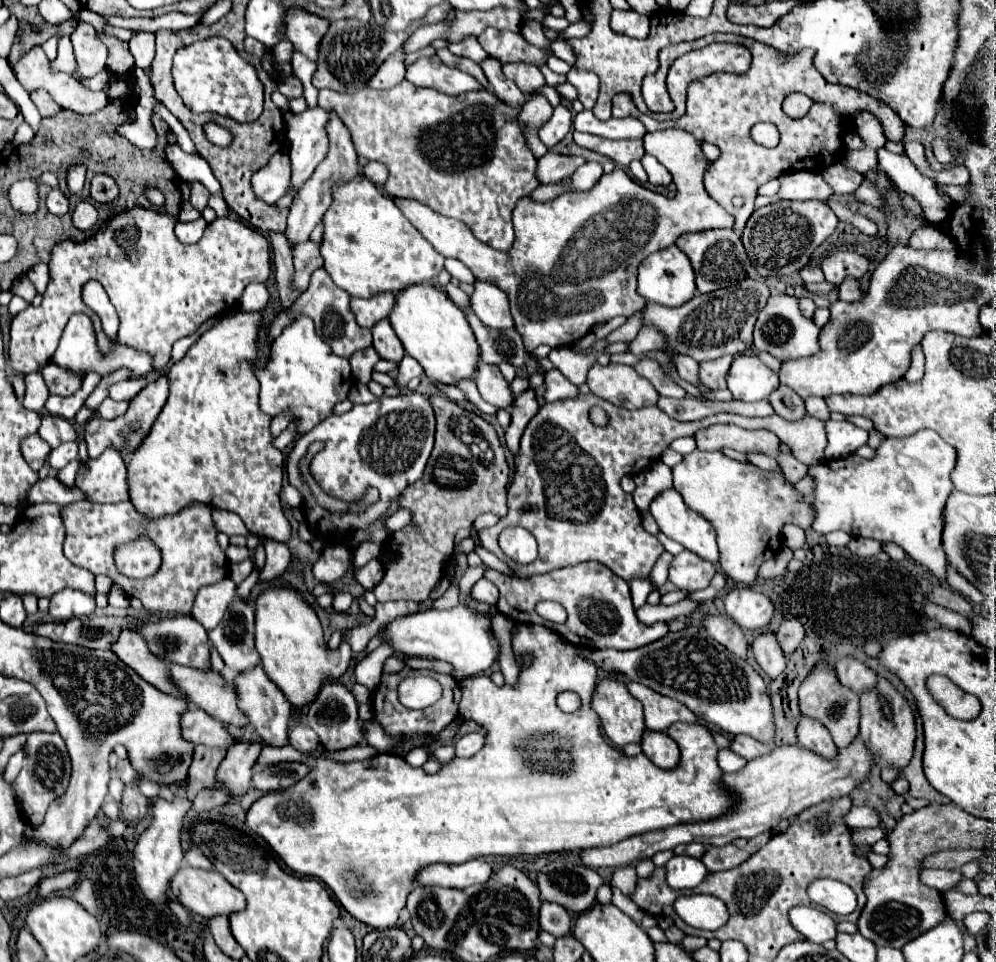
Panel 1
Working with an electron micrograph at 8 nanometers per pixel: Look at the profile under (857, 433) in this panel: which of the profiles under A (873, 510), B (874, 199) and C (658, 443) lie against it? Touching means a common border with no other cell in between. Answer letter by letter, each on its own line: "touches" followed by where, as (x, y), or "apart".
A: touches (840, 458)
B: apart
C: touches (827, 439)

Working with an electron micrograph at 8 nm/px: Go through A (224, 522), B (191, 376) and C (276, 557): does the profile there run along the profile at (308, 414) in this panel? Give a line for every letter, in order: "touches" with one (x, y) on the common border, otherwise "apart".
A: apart
B: touches (259, 394)
C: apart

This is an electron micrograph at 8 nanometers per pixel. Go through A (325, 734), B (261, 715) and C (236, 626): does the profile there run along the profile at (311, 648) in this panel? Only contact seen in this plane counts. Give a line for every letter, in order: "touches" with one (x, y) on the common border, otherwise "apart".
A: touches (319, 690)
B: touches (276, 685)
C: touches (254, 634)

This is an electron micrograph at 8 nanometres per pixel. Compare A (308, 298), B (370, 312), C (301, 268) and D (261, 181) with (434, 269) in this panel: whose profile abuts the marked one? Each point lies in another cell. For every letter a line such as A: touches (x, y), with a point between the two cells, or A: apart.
A: touches (335, 283)
B: touches (373, 294)
C: touches (320, 255)
D: apart

